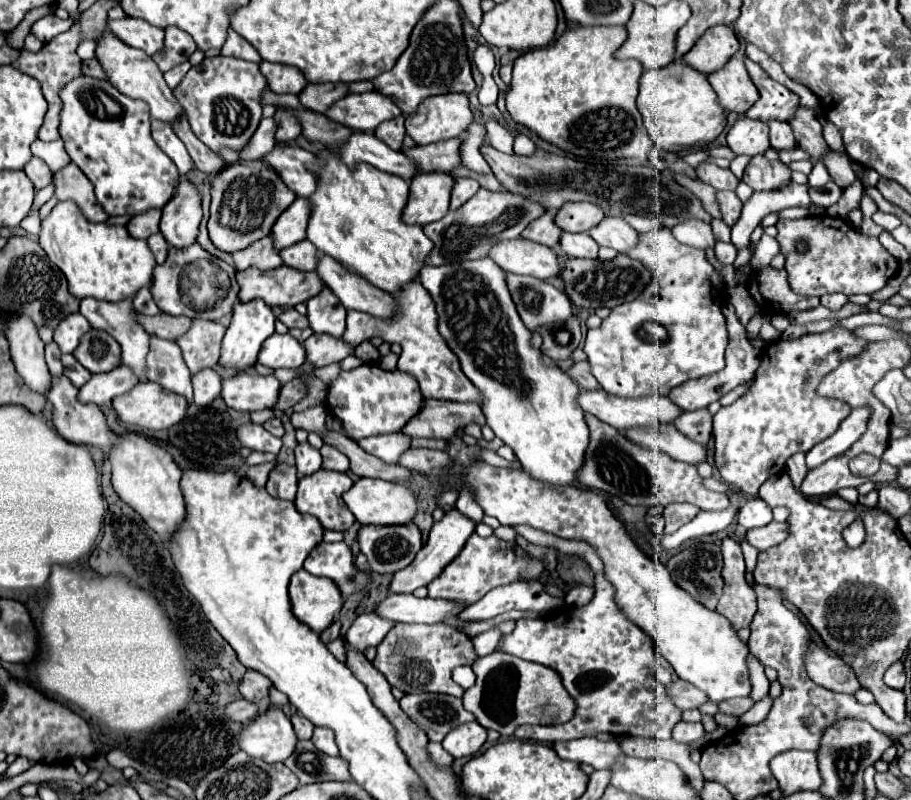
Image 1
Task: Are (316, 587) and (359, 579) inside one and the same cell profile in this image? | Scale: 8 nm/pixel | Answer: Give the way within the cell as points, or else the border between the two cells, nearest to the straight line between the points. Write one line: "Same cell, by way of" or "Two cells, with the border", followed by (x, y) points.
Two cells, with the border (303, 569), (314, 576), (335, 580), (336, 584), (340, 587), (340, 592), (346, 597)

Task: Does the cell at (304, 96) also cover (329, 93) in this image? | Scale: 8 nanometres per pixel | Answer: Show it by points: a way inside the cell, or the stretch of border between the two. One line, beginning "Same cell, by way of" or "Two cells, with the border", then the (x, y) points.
Same cell, by way of (317, 94)

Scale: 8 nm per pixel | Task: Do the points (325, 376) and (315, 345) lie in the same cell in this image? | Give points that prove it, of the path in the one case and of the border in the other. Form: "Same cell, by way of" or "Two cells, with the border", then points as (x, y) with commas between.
Two cells, with the border (315, 371), (316, 368), (323, 368), (328, 364), (340, 363)

